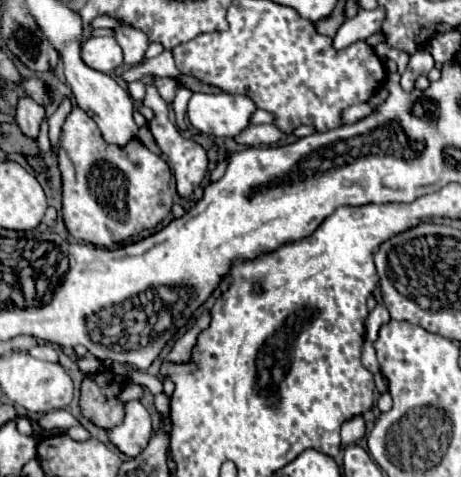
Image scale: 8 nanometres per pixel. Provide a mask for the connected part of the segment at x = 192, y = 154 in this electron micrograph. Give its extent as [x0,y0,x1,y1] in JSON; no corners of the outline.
[141,75,207,197]

